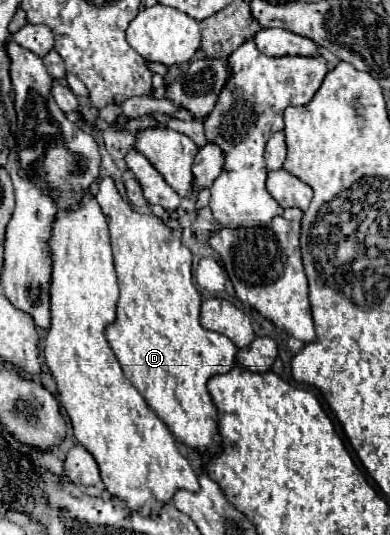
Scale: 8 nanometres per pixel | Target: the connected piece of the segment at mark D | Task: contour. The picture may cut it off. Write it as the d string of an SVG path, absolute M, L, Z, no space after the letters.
M113 177L99 181L95 201L99 203L111 231L111 247L121 291L117 301L117 317L111 325L107 325L105 337L113 353L117 355L125 377L137 387L137 391L145 397L149 407L169 427L169 431L193 451L217 453L221 441L217 427L217 409L205 389L205 383L209 377L227 373L235 365L237 347L225 335L209 331L199 323L201 295L193 283L191 251L157 215L137 213L133 205L129 205L129 201L119 195Z

